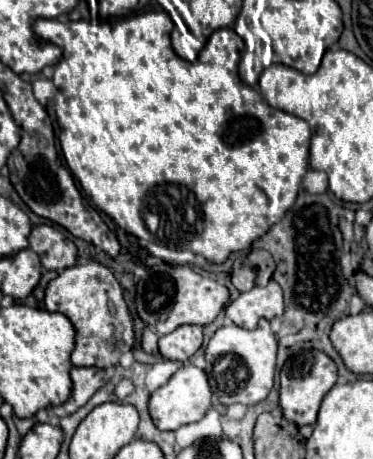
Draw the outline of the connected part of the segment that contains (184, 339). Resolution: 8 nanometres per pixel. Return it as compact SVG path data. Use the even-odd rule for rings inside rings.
M182 325L176 331L160 337L158 349L162 357L174 361L188 361L202 345L202 327L200 325Z

